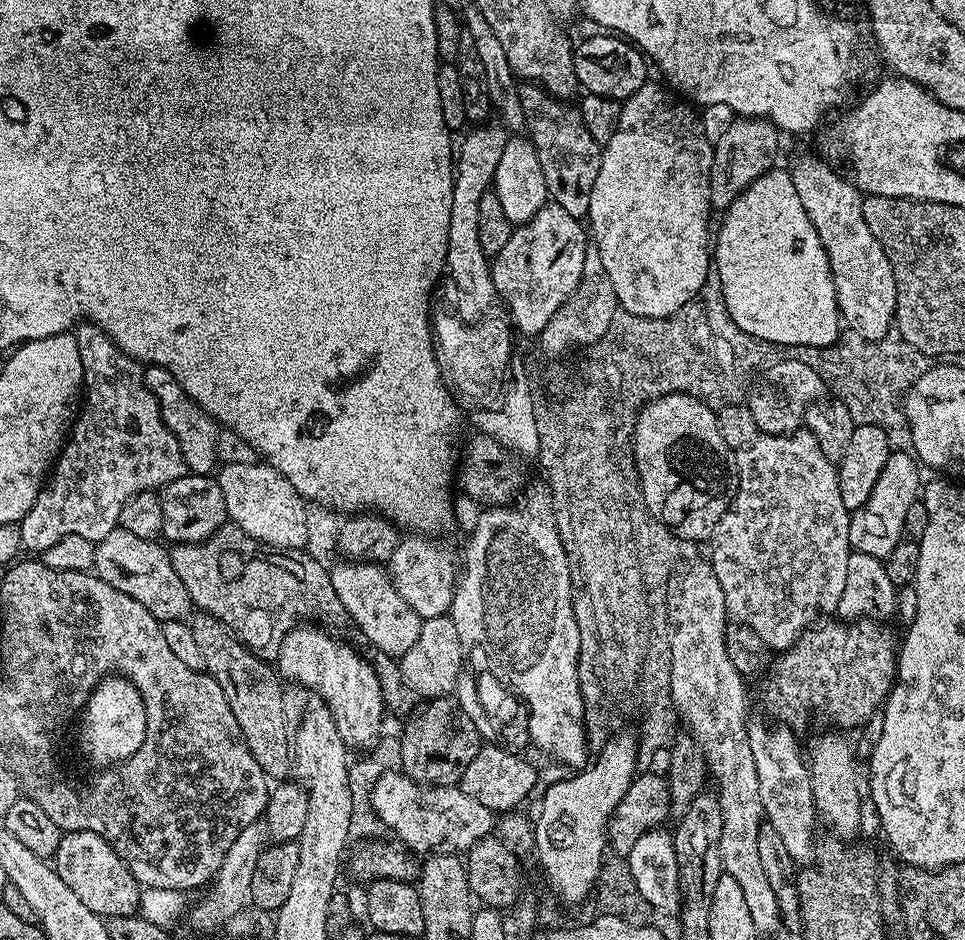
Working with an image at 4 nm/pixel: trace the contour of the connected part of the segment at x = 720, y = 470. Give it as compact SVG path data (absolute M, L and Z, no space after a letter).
M685 392L660 396L644 405L640 419L636 421L634 455L636 469L640 472L640 489L653 516L685 542L711 541L722 514L726 514L732 505L740 477L736 469L736 452L726 446L726 442L722 442L716 412L704 401L696 396L687 396Z

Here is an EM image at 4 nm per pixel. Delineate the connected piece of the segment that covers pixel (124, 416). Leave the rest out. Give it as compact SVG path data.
M81 322L76 325L74 335L78 342L78 355L82 357L82 407L34 506L30 506L27 514L18 521L24 548L32 554L43 554L58 542L58 538L66 538L66 534L82 534L82 538L90 538L94 542L106 538L106 534L118 526L118 514L122 514L122 506L130 502L130 498L140 492L159 490L189 475L182 458L182 446L166 422L162 422L160 407L154 394L150 394L140 361L122 351L97 324Z

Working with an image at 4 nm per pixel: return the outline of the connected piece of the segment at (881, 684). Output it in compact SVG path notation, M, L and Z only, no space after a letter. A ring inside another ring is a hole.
M876 618L835 623L813 627L796 640L795 646L771 661L760 688L760 700L769 717L777 716L772 718L796 726L813 712L825 716L832 723L829 725L849 730L867 725L875 717L872 715L883 709L896 684L897 637L895 640L891 630L883 628Z

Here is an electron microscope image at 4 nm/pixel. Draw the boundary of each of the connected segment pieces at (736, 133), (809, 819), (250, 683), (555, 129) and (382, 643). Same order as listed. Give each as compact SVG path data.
M736 118L733 119L732 125L730 126L730 130L726 130L726 134L722 134L722 138L718 138L714 141L714 147L712 150L712 165L710 166L710 202L712 203L713 209L716 210L727 210L731 204L736 201L753 184L753 182L758 179L762 174L766 174L768 169L773 167L774 160L772 160L772 156L776 156L780 152L780 139L782 139L782 133L780 129L775 128L773 124L769 122L769 120L758 120L755 118Z
M753 719L748 726L750 750L754 750L754 767L758 769L758 791L762 794L764 819L778 830L793 865L808 866L813 863L818 848L818 813L812 793L812 773L808 770L805 753L800 753L800 744L792 733L795 731L764 720Z
M199 611L191 617L189 624L197 645L201 647L202 658L206 661L205 671L208 675L214 677L219 686L222 687L222 692L226 694L230 710L233 711L234 718L238 721L239 729L242 730L243 740L246 742L251 754L253 754L254 760L273 781L283 781L287 777L284 775L287 772L289 775L291 771L292 755L290 730L284 704L286 690L281 677L267 661L260 659L260 657L245 647L236 634L229 630L220 619L214 618L213 615L206 612Z
M531 82L521 83L516 93L518 102L522 102L526 135L538 154L551 203L562 206L575 220L583 221L590 210L590 190L594 190L594 181L598 179L601 144L590 138L579 107L557 100L545 88Z
M339 562L332 564L330 571L334 582L334 591L342 601L349 621L373 644L377 653L399 658L414 646L418 639L421 618L410 610L402 594L388 577L387 571L376 562Z

